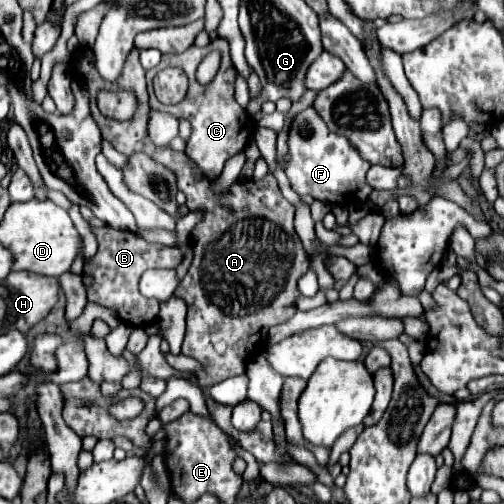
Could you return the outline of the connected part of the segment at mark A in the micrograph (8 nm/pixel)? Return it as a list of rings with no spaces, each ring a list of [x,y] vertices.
[[[134,47],[126,59],[124,73],[118,81],[118,89],[132,91],[136,95],[138,107],[132,119],[120,123],[114,119],[106,119],[96,105],[98,91],[114,91],[110,83],[104,83],[94,69],[94,55],[90,49],[78,51],[74,61],[74,73],[78,73],[90,91],[90,109],[98,127],[106,141],[126,157],[134,153],[146,153],[156,163],[162,163],[176,175],[178,189],[186,195],[186,205],[190,211],[204,209],[204,219],[196,225],[190,237],[190,245],[194,251],[190,269],[186,277],[176,287],[174,295],[184,299],[188,305],[186,315],[186,337],[182,345],[182,355],[194,357],[202,369],[194,371],[194,377],[204,393],[206,407],[210,419],[222,427],[224,433],[234,437],[238,445],[250,451],[258,463],[278,463],[282,457],[276,453],[272,423],[260,421],[254,431],[242,433],[232,427],[230,415],[232,407],[216,403],[206,389],[212,385],[246,371],[246,365],[252,357],[256,357],[268,341],[268,331],[274,325],[286,323],[296,313],[296,299],[300,297],[298,279],[308,271],[308,253],[304,251],[300,237],[294,231],[294,205],[288,203],[274,179],[272,173],[266,173],[260,181],[256,179],[238,179],[226,193],[214,193],[212,185],[216,177],[206,177],[194,161],[186,153],[172,151],[170,147],[156,147],[148,133],[148,93],[144,81],[144,69],[138,61],[138,49]]]

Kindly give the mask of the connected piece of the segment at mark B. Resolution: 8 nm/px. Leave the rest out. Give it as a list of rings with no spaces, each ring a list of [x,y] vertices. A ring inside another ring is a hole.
[[[108,225],[92,229],[98,241],[98,251],[94,257],[90,257],[84,263],[84,275],[92,277],[90,287],[86,289],[88,301],[94,301],[102,307],[108,307],[116,311],[116,315],[134,327],[146,327],[156,321],[160,303],[156,299],[146,299],[140,289],[138,281],[142,273],[150,267],[166,267],[166,269],[176,269],[182,261],[182,251],[178,247],[166,247],[160,243],[148,243],[144,237],[132,231],[118,231]]]

